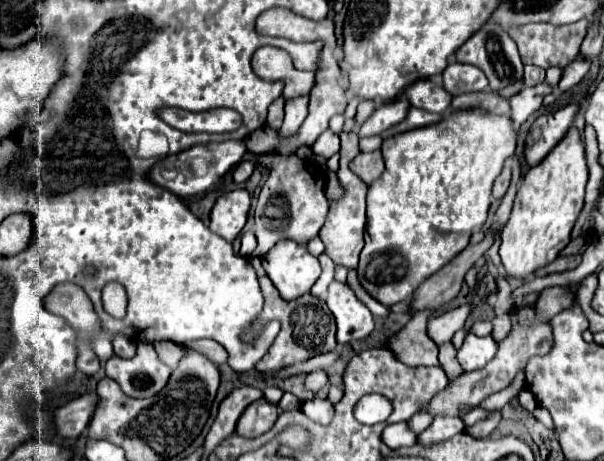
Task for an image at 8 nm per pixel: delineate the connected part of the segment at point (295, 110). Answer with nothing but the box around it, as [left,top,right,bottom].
[280,95,308,133]

